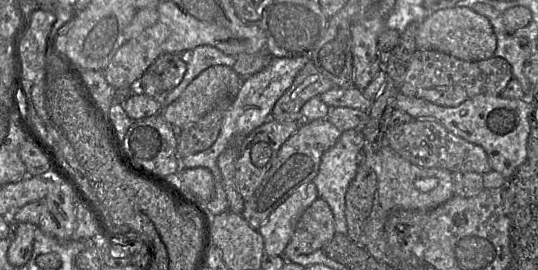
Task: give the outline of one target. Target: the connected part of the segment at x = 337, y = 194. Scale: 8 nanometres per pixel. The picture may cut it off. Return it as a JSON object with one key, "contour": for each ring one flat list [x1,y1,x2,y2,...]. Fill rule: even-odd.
{"contour":[[350,129,342,132,337,142,323,154,318,173,312,181,319,197,325,200,331,208,334,215,335,232,339,234,347,234,345,196,361,164,363,146,364,140,360,130]]}

